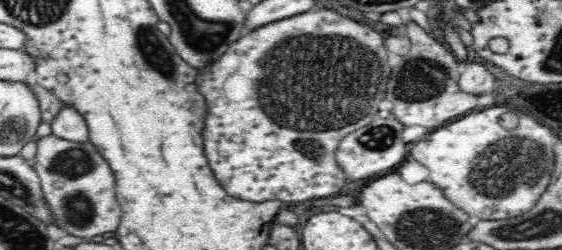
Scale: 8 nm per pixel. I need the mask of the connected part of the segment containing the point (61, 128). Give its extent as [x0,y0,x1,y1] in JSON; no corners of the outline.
[51,105,89,143]

